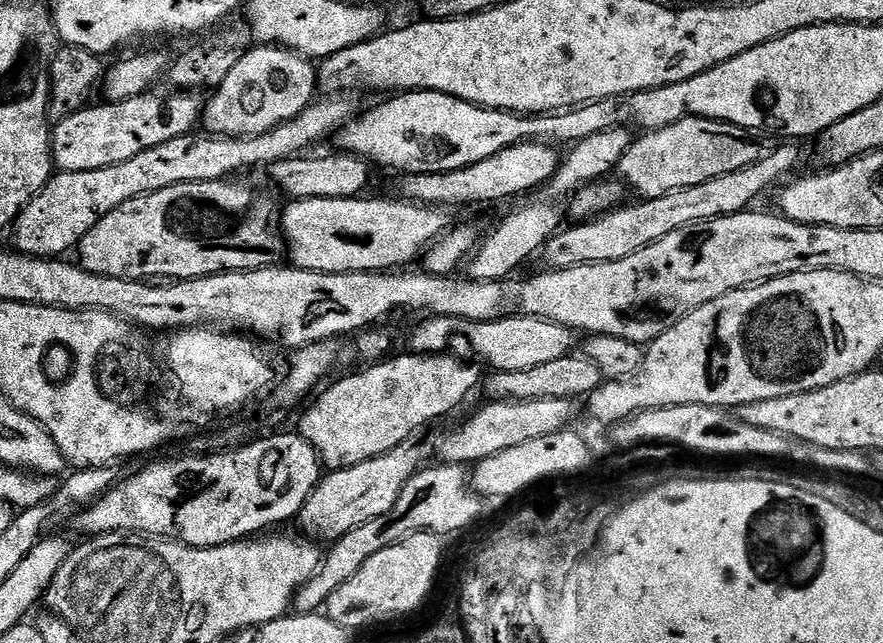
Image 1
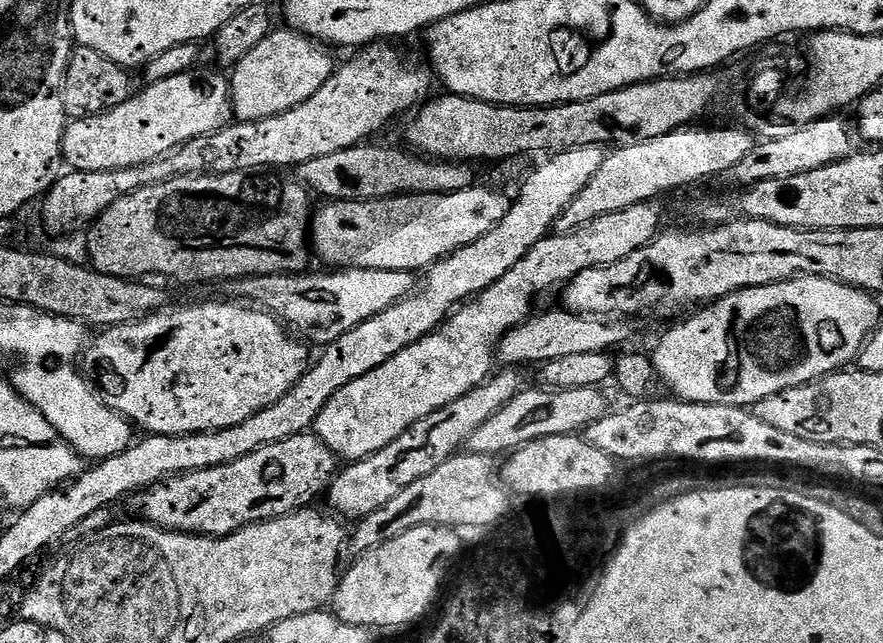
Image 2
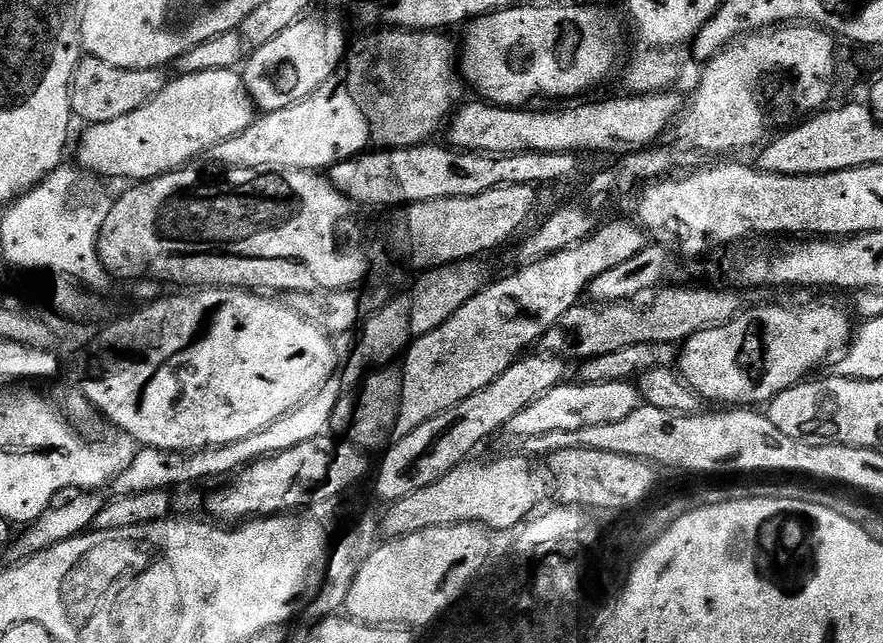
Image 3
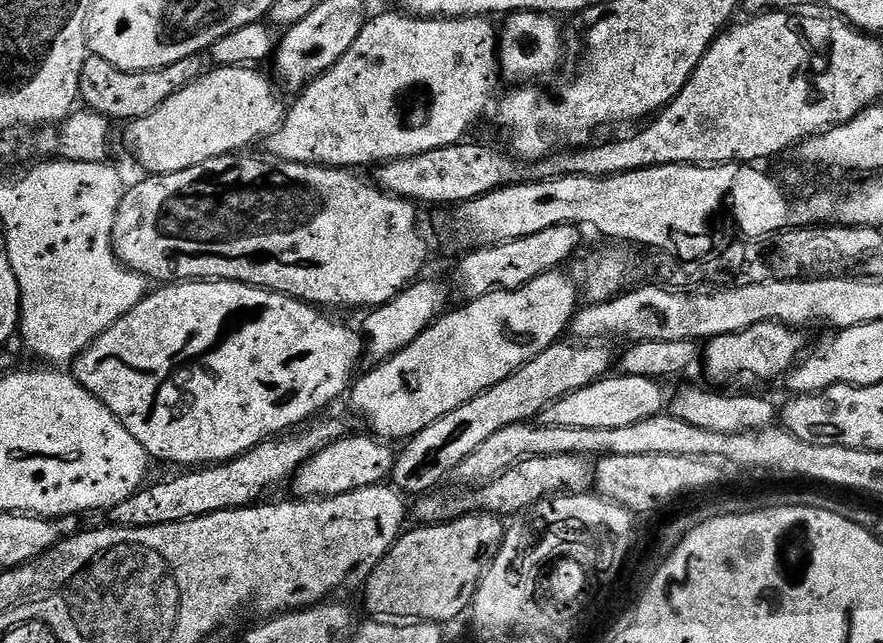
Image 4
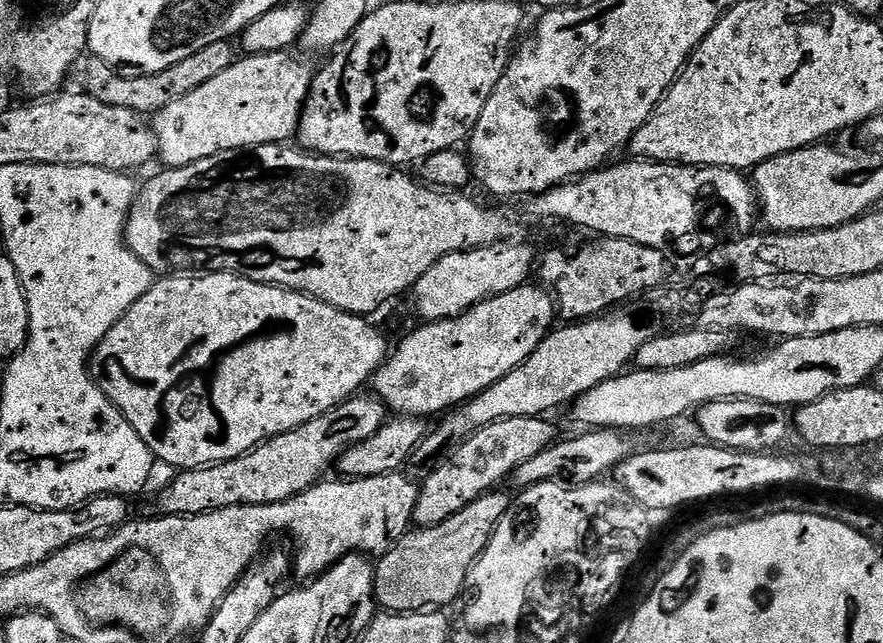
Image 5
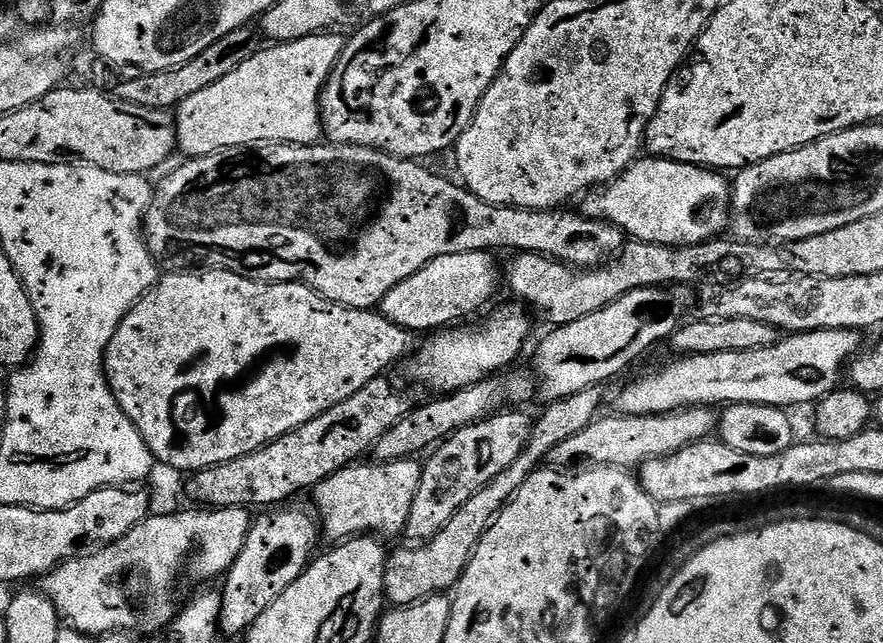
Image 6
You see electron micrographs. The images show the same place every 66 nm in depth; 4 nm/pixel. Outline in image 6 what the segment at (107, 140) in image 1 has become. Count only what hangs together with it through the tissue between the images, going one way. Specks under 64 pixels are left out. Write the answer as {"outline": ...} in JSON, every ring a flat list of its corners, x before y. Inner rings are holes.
{"outline":[[321,34,319,36,307,36,301,40,295,40,289,44,272,44,265,52,253,51,249,60,244,60,234,71,226,74,226,78,218,78,214,86,206,86,206,90,198,90,198,94,190,94,186,102,182,102,175,109,174,119,176,121,176,147,188,158,198,156,209,156,215,152,225,152,228,148,248,148,254,144,307,144,315,145,321,139,322,129,320,127,320,92,328,82,328,75,338,62,338,58,344,52,345,37,332,36,336,34]]}

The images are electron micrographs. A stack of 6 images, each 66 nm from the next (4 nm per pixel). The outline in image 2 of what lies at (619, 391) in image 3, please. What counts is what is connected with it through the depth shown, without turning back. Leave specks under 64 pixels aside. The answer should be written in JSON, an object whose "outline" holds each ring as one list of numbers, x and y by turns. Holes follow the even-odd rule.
{"outline":[[544,386,539,387,532,388,529,392,528,389,521,390,506,406,502,406,502,410,498,410,498,414,494,414,489,421,482,422,482,426,470,434,467,451,500,458,538,438,583,433,584,429,601,420,610,411,608,400,600,388,549,390]]}

